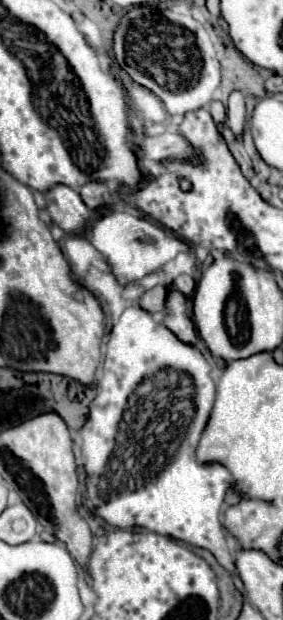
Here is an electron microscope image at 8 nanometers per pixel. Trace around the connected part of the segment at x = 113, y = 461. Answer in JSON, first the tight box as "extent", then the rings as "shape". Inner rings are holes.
{"extent":[79,307,235,575],"shape":[[[127,307],[123,311],[123,315],[119,317],[119,321],[113,325],[111,329],[111,335],[109,335],[109,341],[107,341],[107,353],[105,353],[105,363],[103,363],[103,369],[101,369],[101,377],[99,377],[99,385],[97,385],[97,395],[95,399],[91,401],[89,405],[89,417],[87,417],[87,423],[81,427],[79,431],[79,437],[81,437],[81,457],[85,459],[85,473],[87,473],[87,487],[89,487],[89,499],[91,503],[95,505],[93,511],[97,517],[101,517],[105,523],[109,523],[111,527],[117,527],[117,529],[133,529],[133,527],[143,527],[147,531],[153,531],[153,533],[159,533],[159,535],[167,535],[167,537],[173,537],[173,539],[179,539],[179,541],[185,541],[189,545],[195,545],[195,547],[203,547],[203,549],[209,549],[217,561],[221,563],[223,569],[229,571],[229,575],[235,573],[235,561],[233,561],[233,555],[231,555],[231,549],[227,545],[227,537],[225,537],[225,531],[223,531],[223,525],[219,521],[219,511],[223,507],[223,497],[227,493],[227,489],[233,485],[231,481],[231,473],[219,465],[219,463],[213,463],[213,465],[201,465],[197,463],[195,459],[195,449],[197,449],[197,443],[199,443],[199,437],[207,425],[207,419],[209,419],[209,413],[211,413],[211,407],[213,407],[213,397],[215,397],[215,383],[211,379],[211,365],[207,363],[207,359],[203,357],[203,353],[195,347],[195,345],[189,345],[189,343],[183,343],[179,341],[165,325],[159,321],[159,316],[165,316],[167,309],[163,311],[157,311],[157,313],[147,313],[143,311],[141,307]]]}

